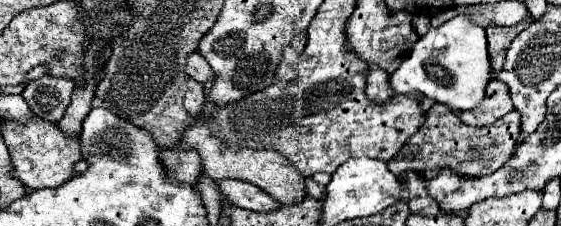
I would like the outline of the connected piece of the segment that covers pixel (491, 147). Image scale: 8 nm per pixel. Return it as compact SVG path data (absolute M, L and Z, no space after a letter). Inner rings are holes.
M436 103L426 113L426 119L418 129L418 133L412 136L398 155L392 157L386 165L396 177L400 177L406 169L412 169L420 173L424 179L428 179L436 175L438 167L450 167L454 173L468 177L490 175L492 171L502 167L502 163L506 163L506 159L516 147L520 133L522 133L522 125L518 119L518 111L510 111L490 127L468 127L458 119L456 113Z

